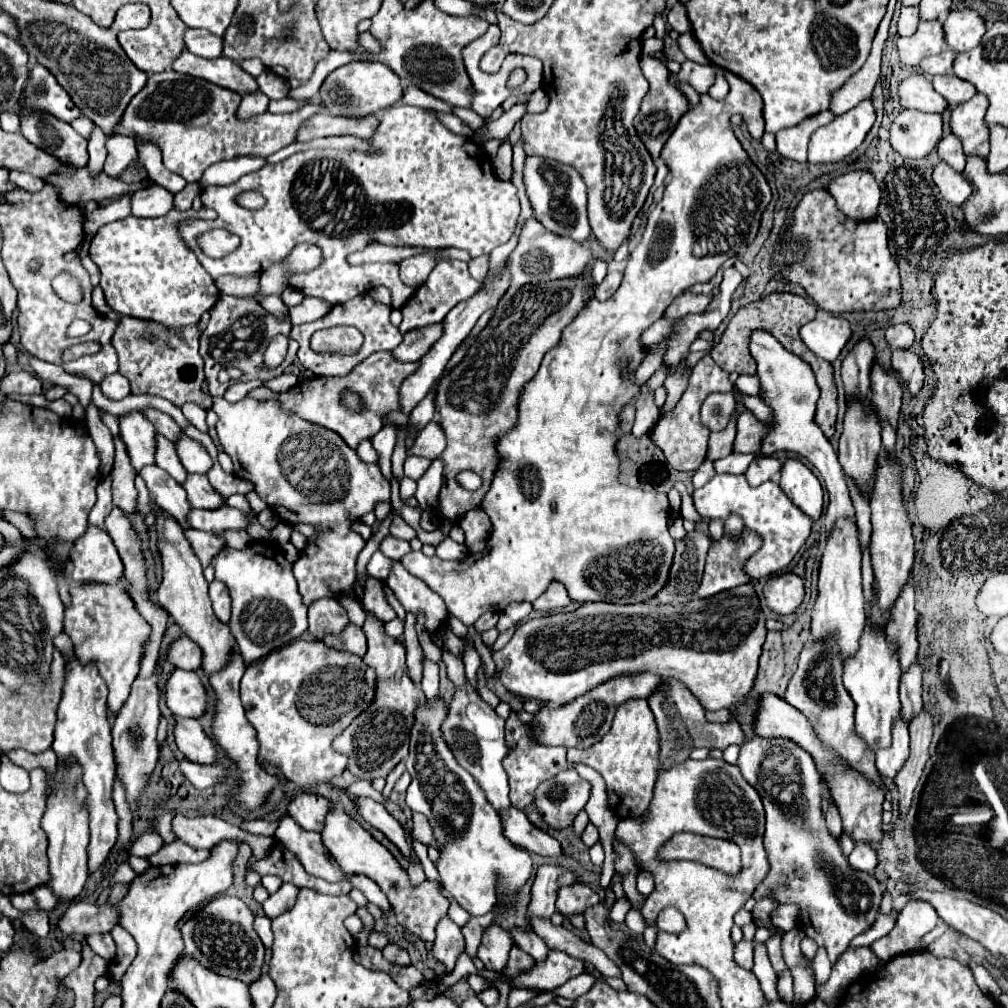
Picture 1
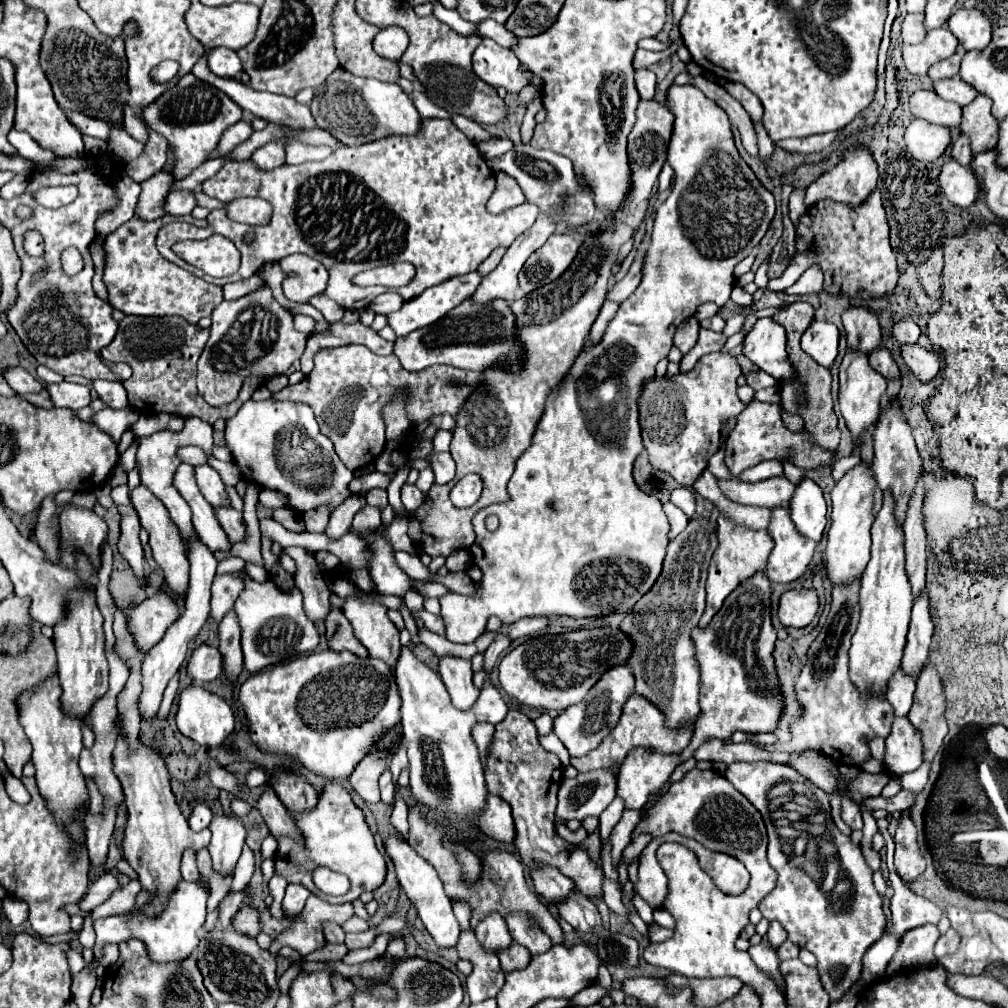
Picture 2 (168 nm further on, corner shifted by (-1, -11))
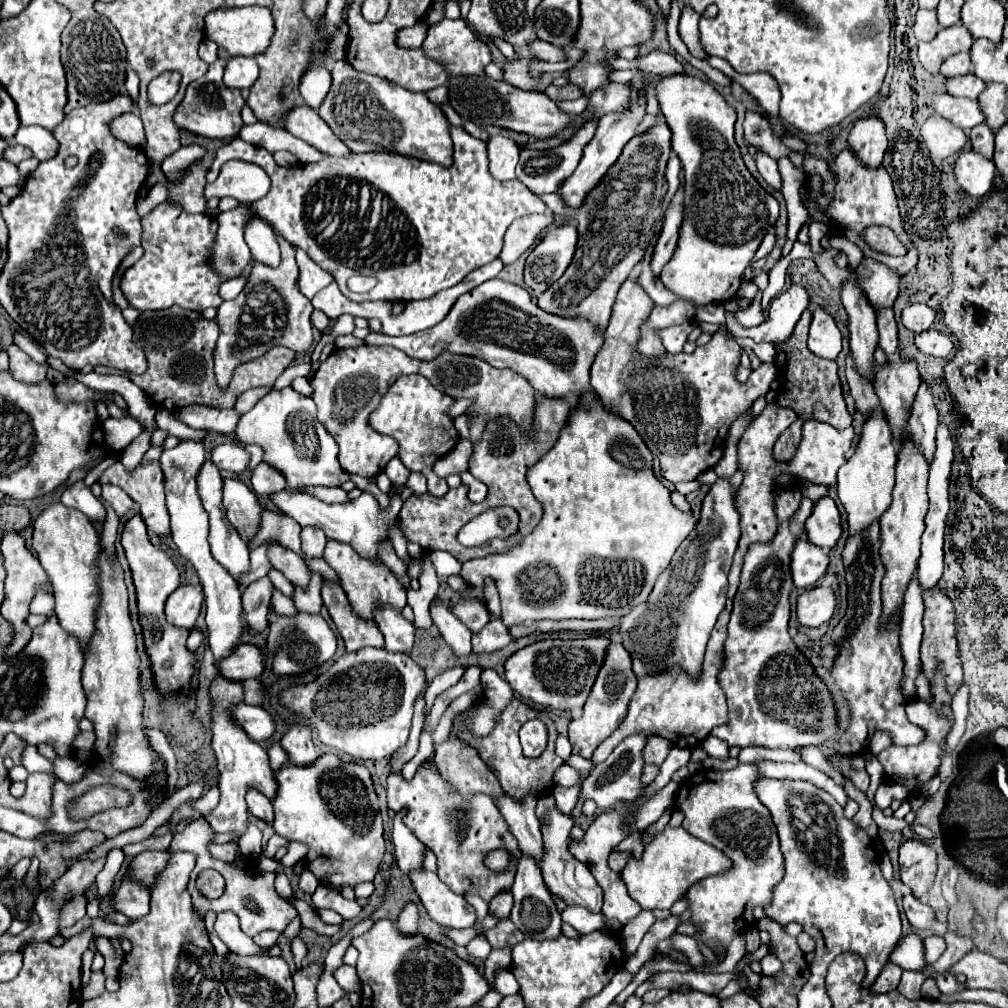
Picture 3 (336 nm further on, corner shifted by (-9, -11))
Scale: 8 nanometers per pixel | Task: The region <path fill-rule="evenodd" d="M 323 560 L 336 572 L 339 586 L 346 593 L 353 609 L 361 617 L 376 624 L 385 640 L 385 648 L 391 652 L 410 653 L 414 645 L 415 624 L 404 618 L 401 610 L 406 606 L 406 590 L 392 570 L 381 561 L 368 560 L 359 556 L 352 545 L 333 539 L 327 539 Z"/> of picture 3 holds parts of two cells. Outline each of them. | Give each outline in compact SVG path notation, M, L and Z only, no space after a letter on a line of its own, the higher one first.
M327 539L323 560L329 564L329 568L332 568L333 572L336 572L335 576L339 581L339 586L346 593L346 597L353 609L361 617L373 621L373 607L381 602L391 604L400 610L403 610L404 606L406 606L406 590L400 580L396 578L396 575L392 573L392 570L381 561L368 560L359 556L359 552L356 552L352 545L333 539Z
M383 602L373 607L373 623L385 640L385 648L391 652L410 653L414 645L415 624L404 618L400 609Z

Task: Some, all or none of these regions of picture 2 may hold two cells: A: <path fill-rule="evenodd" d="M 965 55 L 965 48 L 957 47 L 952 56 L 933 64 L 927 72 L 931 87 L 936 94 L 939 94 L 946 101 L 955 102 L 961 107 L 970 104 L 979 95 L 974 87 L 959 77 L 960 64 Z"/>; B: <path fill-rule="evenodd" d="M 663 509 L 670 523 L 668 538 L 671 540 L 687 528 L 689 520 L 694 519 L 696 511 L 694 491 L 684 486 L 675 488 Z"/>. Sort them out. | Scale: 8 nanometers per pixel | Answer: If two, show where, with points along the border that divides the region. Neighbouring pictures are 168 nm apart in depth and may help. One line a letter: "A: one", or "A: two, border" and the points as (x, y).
A: two, border (958, 75), (940, 79), (931, 84)
B: two, border (669, 501), (680, 510), (688, 520)

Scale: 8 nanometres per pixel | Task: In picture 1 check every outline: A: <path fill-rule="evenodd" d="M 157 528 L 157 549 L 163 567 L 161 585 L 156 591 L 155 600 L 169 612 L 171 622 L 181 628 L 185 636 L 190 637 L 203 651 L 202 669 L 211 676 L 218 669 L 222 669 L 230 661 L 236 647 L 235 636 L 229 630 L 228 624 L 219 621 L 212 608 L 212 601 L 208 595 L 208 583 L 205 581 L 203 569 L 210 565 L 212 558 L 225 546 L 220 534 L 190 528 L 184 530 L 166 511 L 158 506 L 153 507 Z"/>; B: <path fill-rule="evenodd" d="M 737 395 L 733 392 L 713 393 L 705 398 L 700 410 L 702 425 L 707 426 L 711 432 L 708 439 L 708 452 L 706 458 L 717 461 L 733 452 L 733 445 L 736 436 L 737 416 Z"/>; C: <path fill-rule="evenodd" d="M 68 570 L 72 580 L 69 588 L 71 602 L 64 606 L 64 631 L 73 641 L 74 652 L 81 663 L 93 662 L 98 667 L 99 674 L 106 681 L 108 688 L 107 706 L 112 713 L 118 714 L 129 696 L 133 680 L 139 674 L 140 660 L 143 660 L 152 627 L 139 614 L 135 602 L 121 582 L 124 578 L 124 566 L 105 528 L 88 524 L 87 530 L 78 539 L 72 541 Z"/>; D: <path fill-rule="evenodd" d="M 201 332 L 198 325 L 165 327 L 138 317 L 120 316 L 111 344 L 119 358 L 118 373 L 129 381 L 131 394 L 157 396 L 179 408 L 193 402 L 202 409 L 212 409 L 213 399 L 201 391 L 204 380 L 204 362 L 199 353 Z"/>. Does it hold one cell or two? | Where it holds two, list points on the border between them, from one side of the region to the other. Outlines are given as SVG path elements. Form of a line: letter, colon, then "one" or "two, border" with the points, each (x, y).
A: two, border (184, 530), (190, 547), (196, 554), (200, 564), (204, 567)
B: two, border (735, 407), (725, 427), (720, 431), (712, 432)
C: two, border (120, 582), (114, 584), (93, 581), (72, 583)
D: one

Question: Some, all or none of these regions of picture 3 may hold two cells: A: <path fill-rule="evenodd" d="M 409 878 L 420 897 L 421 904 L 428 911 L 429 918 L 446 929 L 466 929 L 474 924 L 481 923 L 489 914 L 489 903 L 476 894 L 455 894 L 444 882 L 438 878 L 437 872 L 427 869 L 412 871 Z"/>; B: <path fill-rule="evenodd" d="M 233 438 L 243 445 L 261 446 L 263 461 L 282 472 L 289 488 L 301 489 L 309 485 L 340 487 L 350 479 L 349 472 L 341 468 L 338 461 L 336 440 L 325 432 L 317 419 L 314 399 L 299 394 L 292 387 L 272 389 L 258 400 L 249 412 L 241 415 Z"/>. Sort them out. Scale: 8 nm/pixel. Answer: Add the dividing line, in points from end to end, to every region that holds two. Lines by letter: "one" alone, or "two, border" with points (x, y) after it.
A: two, border (463, 895), (475, 912), (476, 923)
B: one

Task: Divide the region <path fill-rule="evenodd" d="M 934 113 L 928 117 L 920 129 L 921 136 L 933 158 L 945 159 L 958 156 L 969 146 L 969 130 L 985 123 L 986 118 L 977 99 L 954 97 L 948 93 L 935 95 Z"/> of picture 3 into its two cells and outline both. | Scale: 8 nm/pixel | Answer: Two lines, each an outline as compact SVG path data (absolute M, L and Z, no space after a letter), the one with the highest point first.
M948 93L935 95L933 99L934 113L952 124L963 128L967 134L974 126L985 123L986 118L977 99L954 97Z
M933 113L920 129L921 136L933 158L945 159L958 156L969 146L969 135L963 128Z

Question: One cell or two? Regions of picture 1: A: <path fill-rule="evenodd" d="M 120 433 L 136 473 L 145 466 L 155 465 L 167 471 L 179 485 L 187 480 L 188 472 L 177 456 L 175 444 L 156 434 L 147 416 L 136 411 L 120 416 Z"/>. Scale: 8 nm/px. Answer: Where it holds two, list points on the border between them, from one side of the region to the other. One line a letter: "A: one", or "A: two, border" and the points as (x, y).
A: two, border (156, 434), (155, 449), (155, 464)

